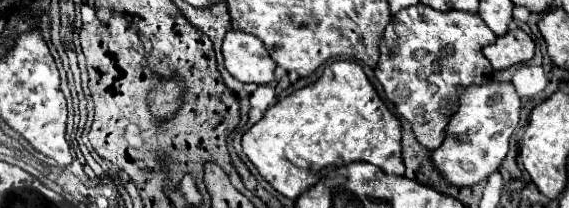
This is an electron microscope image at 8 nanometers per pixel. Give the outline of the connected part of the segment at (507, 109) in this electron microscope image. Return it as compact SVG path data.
M485 83L467 87L461 95L457 113L451 117L443 147L431 153L433 165L441 175L459 187L475 185L499 169L509 151L509 137L519 123L521 99L513 83Z

